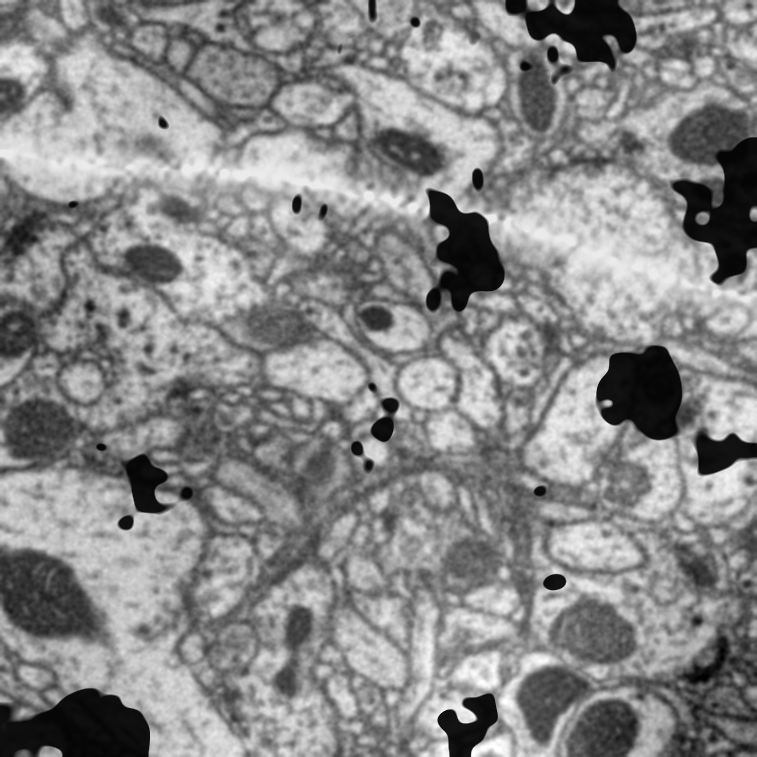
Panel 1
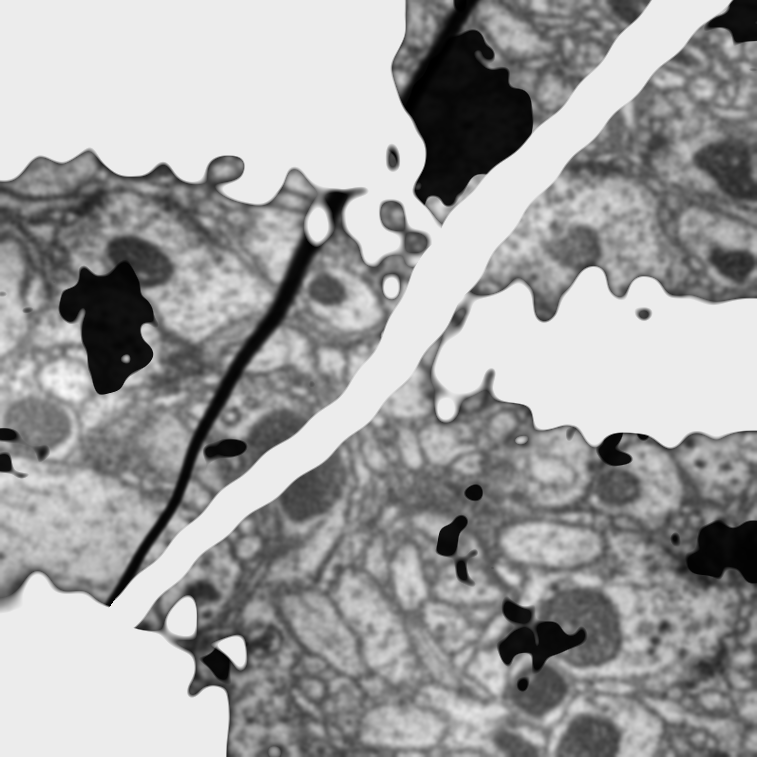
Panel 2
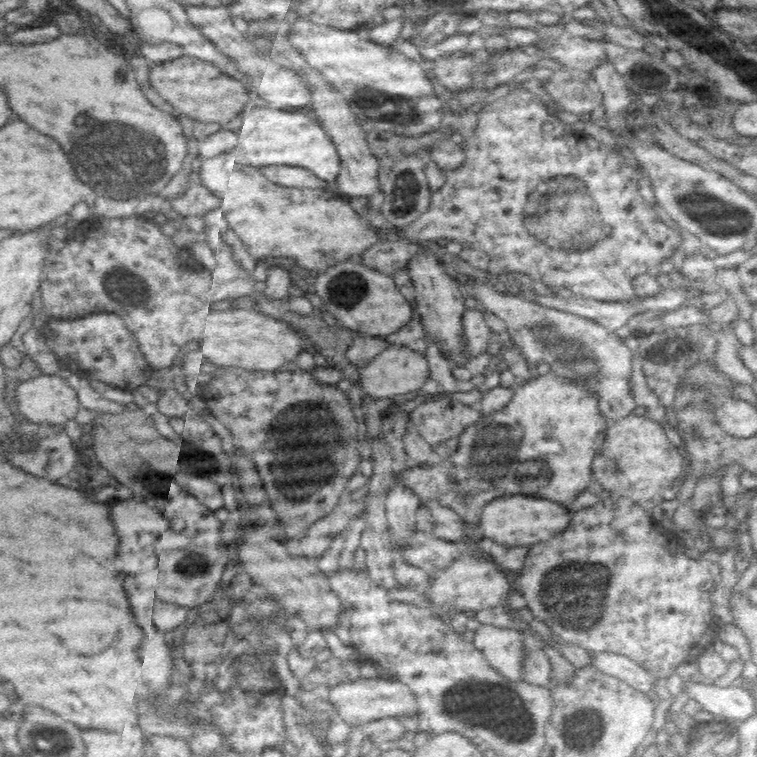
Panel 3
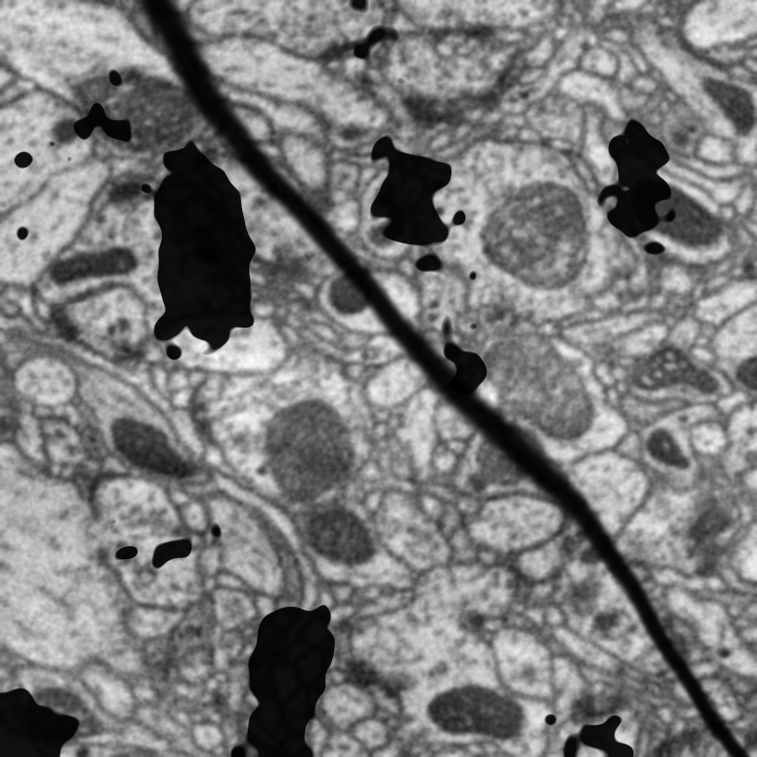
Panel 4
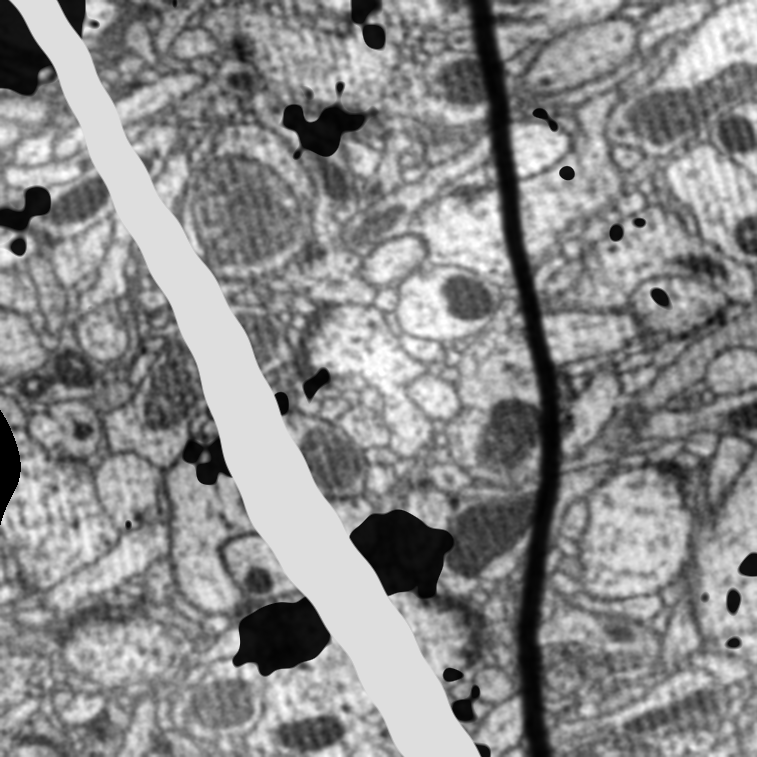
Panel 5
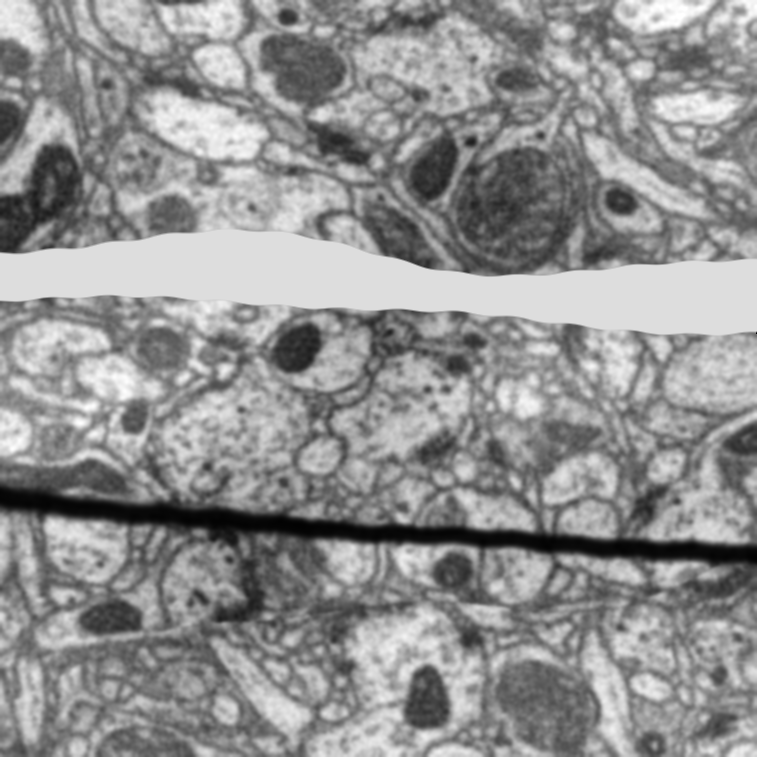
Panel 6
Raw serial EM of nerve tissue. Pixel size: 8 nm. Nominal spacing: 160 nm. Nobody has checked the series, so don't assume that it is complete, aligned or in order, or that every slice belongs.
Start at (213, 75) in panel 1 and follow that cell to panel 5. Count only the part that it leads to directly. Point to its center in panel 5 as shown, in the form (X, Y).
(587, 52)

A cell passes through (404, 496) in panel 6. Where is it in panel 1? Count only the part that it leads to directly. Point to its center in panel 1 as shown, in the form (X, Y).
(448, 431)

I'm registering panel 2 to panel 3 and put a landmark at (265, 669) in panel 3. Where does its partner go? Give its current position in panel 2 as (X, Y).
(260, 690)

